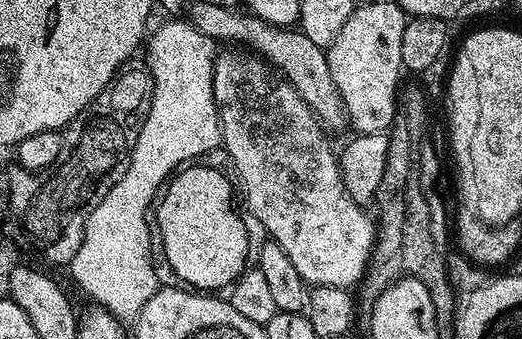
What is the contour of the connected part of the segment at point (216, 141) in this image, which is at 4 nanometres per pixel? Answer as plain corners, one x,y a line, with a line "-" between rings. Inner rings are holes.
166,21
168,22
155,34
153,31
149,35
148,45
145,47
146,54
150,57
148,69
154,81
154,91
130,163
124,176
120,176
120,180
112,184
108,196
104,196
104,200
96,204
92,216
88,216
80,252
76,252
68,267
68,273
74,277
75,284
91,298
89,301
101,306
119,320
137,318
140,308
144,308
144,304
148,304
148,300
160,288
149,256
148,225
144,220
148,207
155,205
160,191
168,181
168,176
173,175
183,164
201,159
198,158
201,154
219,149
222,141
222,126
218,123
218,102
214,98
216,43
213,38
197,33
194,27
185,21

